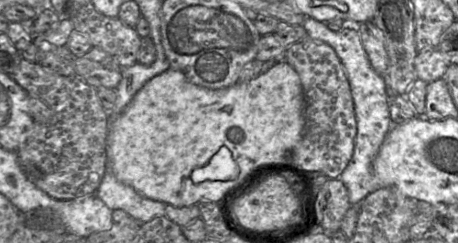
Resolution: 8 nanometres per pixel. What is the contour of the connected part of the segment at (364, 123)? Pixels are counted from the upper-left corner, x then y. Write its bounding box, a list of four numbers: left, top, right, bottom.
[302,17,392,205]

